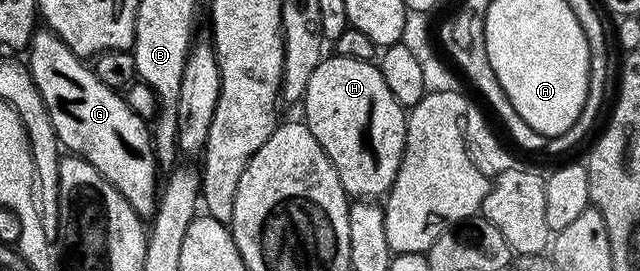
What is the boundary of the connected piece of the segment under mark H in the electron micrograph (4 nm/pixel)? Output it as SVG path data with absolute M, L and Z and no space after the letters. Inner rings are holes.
M337 56L323 57L316 72L312 72L312 80L308 80L300 109L306 113L304 121L312 136L316 136L316 144L320 144L328 160L332 160L340 176L340 184L351 199L374 200L389 191L390 185L396 180L396 172L400 168L400 160L406 147L407 111L398 103L396 96L392 96L384 76L374 62Z

